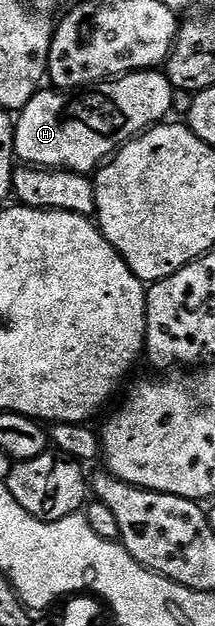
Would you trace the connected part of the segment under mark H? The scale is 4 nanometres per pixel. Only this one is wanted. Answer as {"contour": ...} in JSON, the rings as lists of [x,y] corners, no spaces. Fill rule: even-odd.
{"contour":[[[142,69],[140,73],[101,81],[86,91],[76,92],[72,101],[67,101],[66,92],[43,87],[17,113],[16,158],[27,167],[94,174],[126,141],[132,141],[153,125],[166,122],[170,118],[167,116],[172,116],[176,92],[166,72],[159,69]]]}

